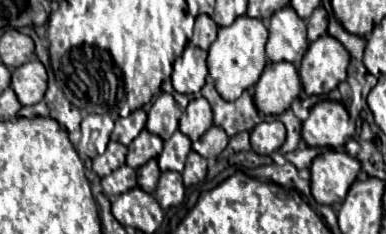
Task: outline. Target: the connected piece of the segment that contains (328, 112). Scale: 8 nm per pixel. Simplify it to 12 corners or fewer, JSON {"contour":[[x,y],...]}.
{"contour":[[321,100],[303,122],[309,146],[343,148],[355,124],[345,106]]}

